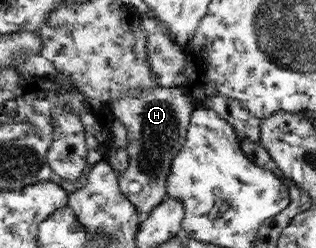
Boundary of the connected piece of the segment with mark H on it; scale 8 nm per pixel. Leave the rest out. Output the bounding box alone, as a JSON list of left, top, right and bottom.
[108,87,196,220]

